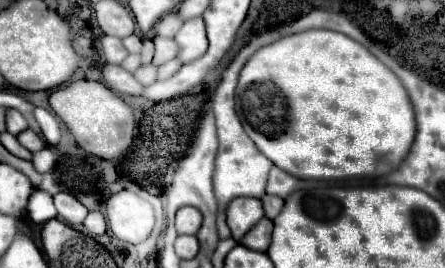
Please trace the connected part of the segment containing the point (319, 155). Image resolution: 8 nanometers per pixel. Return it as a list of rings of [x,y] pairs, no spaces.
[[[309,29],[261,47],[239,75],[237,113],[267,159],[297,179],[313,181],[389,175],[407,157],[417,131],[415,111],[399,77],[361,43],[327,29]]]

